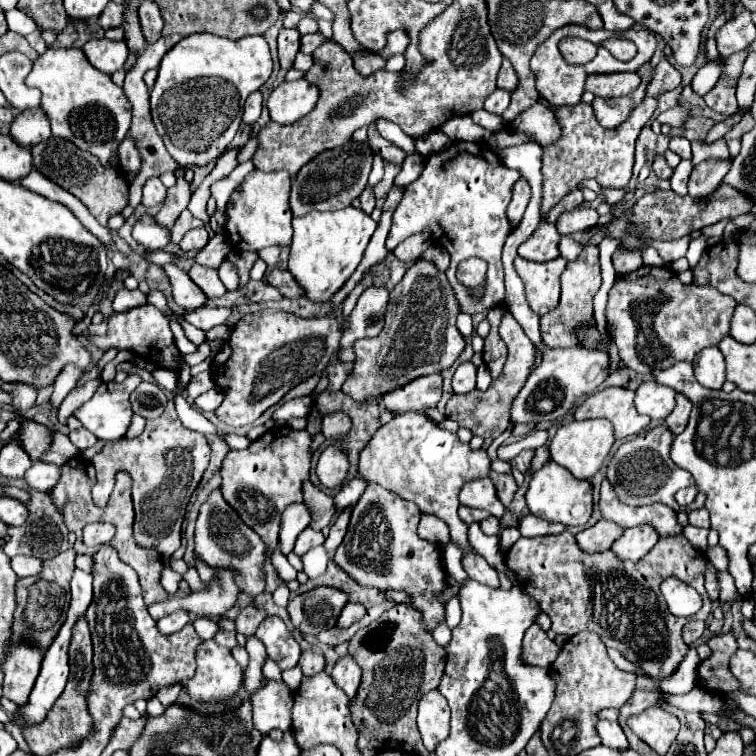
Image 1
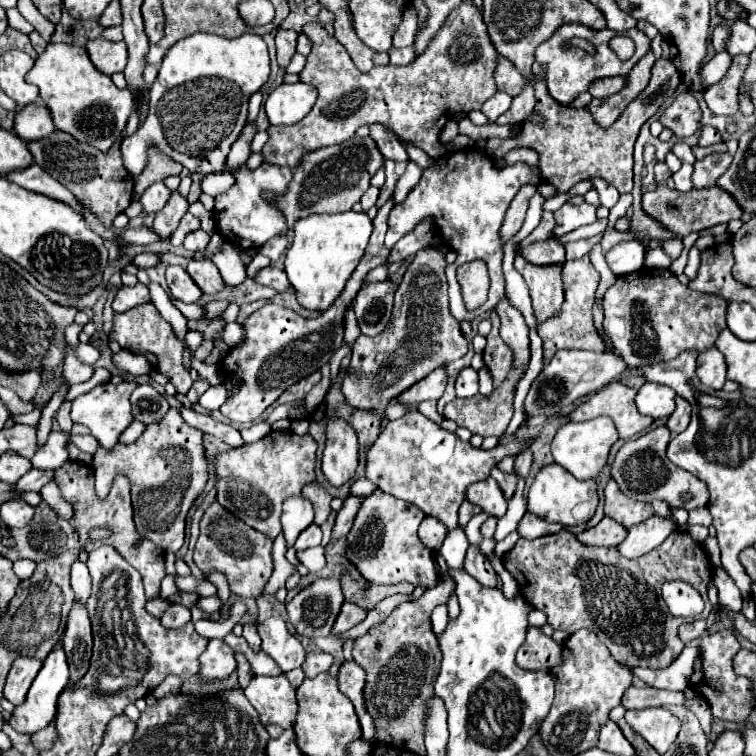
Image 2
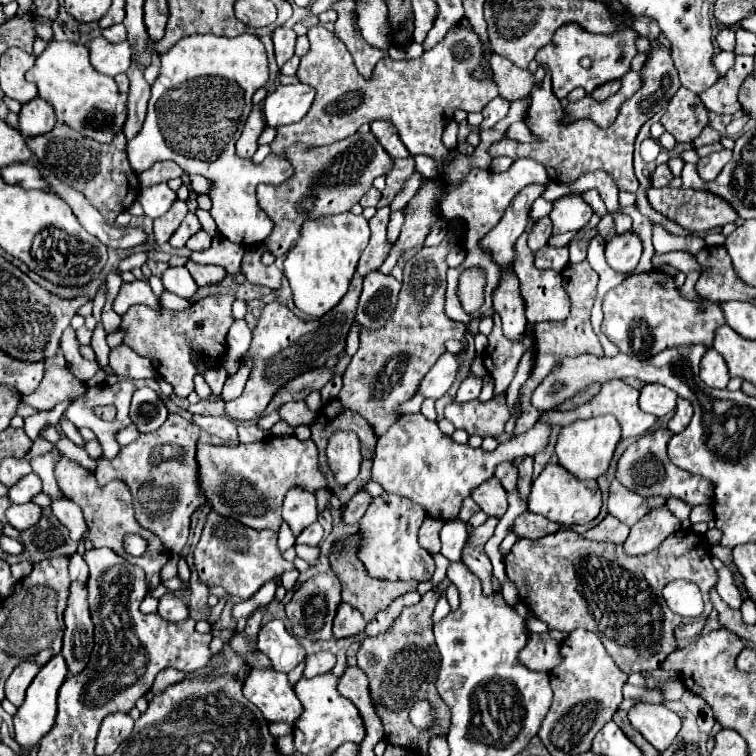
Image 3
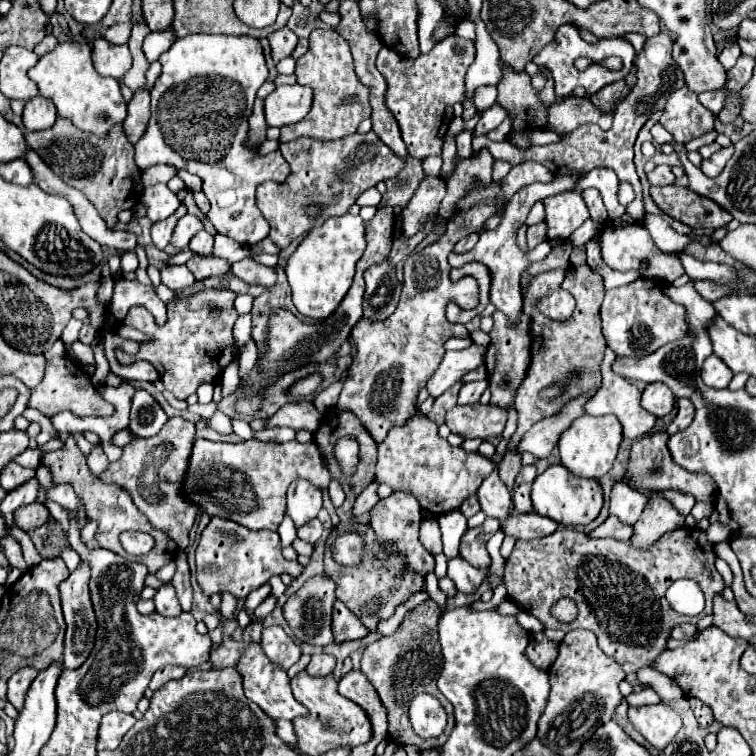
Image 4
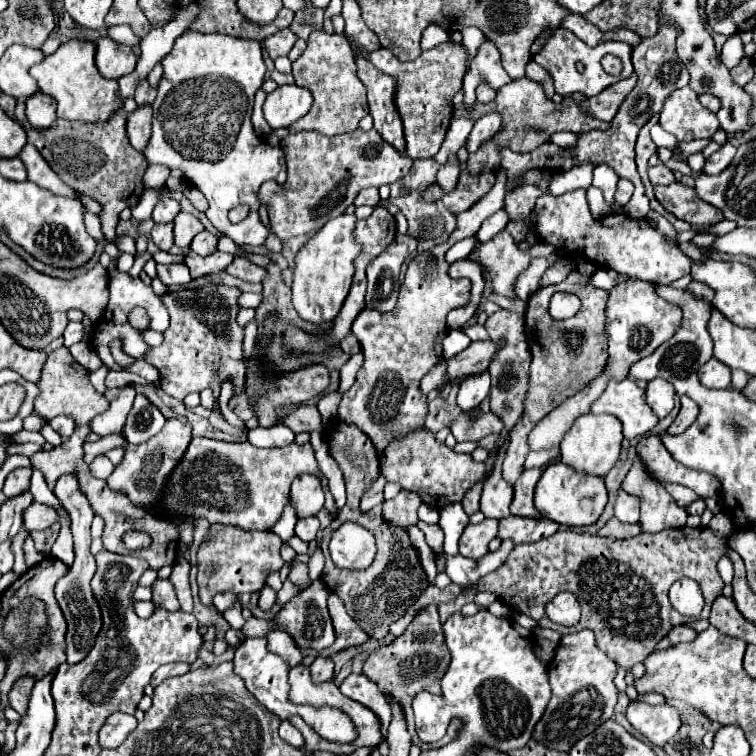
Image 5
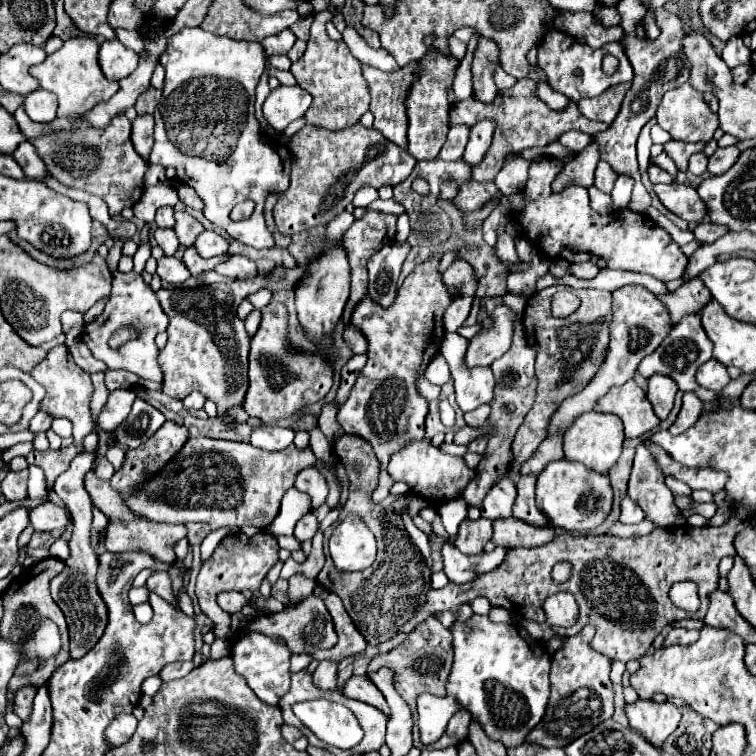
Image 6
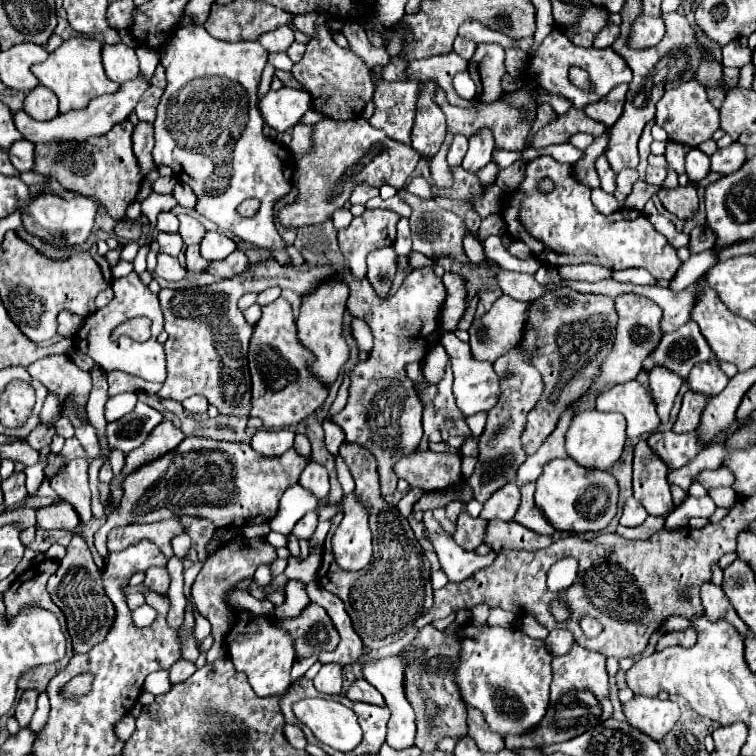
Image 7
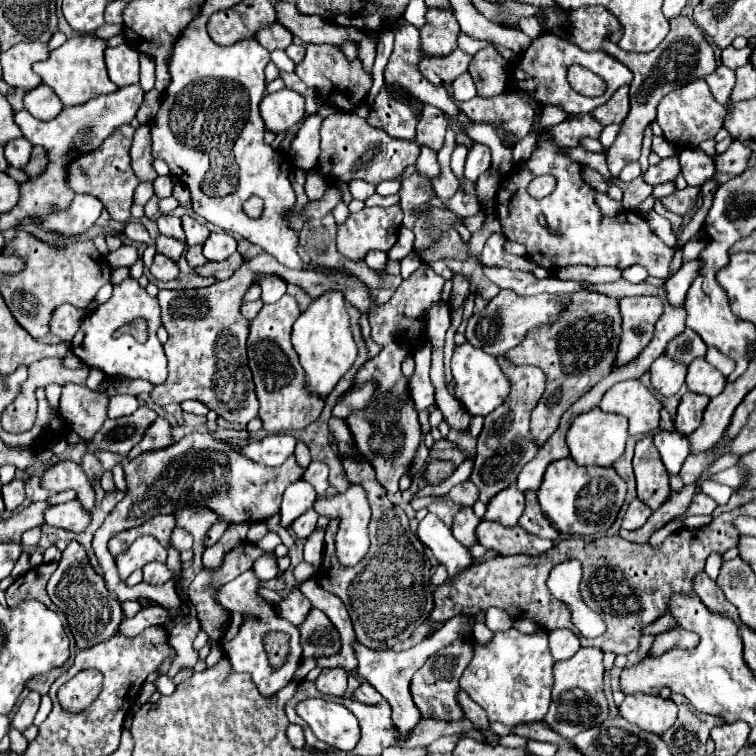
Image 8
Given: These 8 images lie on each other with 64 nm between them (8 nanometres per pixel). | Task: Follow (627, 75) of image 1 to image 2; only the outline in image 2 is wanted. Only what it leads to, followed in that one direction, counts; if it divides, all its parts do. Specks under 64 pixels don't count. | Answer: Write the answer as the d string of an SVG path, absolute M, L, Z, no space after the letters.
M616 76L616 78L608 78L608 80L596 80L592 86L590 86L590 94L594 98L606 98L606 96L612 96L614 92L620 92L624 86L624 78L622 76Z

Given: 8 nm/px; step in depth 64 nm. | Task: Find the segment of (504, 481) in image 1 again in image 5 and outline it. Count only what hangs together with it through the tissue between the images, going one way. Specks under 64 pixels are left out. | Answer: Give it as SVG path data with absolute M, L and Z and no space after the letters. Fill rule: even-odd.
M574 270L564 282L560 282L556 286L540 288L528 300L524 316L526 316L528 338L530 338L528 342L532 346L530 388L528 388L528 396L524 402L524 408L526 408L524 416L520 418L520 422L516 424L516 428L510 434L510 444L508 444L504 466L502 466L502 476L510 484L514 484L518 480L520 472L524 470L524 460L530 452L528 432L532 432L532 428L548 412L552 412L556 406L560 406L566 398L574 396L576 392L586 388L594 378L598 378L598 374L602 372L604 362L608 358L608 354L606 354L606 332L604 332L604 326L606 326L604 308L606 308L608 292L598 290L594 286L586 286L584 282L586 282L586 276L582 276ZM556 290L572 292L582 300L582 308L568 320L554 320L548 314L548 302Z

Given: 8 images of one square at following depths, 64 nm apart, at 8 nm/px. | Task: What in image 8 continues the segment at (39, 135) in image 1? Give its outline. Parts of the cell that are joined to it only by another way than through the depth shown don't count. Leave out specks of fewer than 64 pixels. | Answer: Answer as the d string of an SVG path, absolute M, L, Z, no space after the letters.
M46 84L36 86L34 90L26 92L24 96L24 108L40 120L52 120L58 116L58 112L62 110L62 102L56 96L56 92L52 92L52 88L48 88Z

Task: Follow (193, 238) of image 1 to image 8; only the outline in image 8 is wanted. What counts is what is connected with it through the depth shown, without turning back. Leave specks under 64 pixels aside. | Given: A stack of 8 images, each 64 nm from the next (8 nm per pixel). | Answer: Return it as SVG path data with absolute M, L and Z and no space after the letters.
M214 232L204 242L204 256L208 260L226 260L232 252L236 252L236 240L226 232Z

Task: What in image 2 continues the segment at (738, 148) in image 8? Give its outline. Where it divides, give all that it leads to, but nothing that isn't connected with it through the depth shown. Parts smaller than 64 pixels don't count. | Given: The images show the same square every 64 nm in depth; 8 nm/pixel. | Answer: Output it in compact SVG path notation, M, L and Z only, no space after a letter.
M728 152L724 154L710 154L704 160L694 164L694 174L692 174L692 182L694 188L712 188L716 184L716 180L722 176L722 172L730 166L732 156Z

